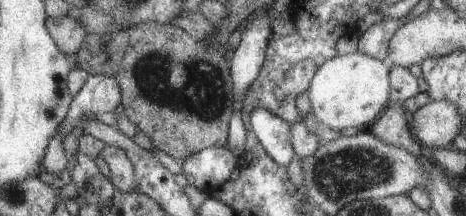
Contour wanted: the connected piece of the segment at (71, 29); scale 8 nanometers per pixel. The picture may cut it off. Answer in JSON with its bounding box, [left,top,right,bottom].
[45,17,88,57]

